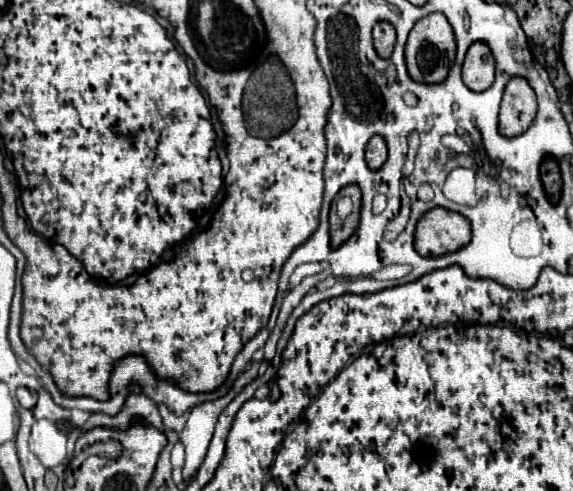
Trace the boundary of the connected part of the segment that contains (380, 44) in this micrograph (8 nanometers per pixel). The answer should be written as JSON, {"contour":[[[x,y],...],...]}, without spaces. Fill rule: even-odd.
{"contour":[[[377,23],[373,27],[373,39],[375,39],[375,51],[379,57],[383,59],[389,59],[391,53],[393,53],[393,47],[395,47],[395,29],[391,23]]]}

